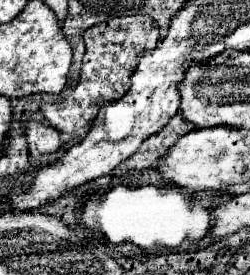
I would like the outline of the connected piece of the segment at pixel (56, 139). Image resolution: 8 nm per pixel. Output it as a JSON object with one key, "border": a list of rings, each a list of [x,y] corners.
{"border":[[[27,121],[25,139],[29,145],[29,155],[35,161],[61,147],[61,133],[53,127],[45,127],[41,121]]]}

